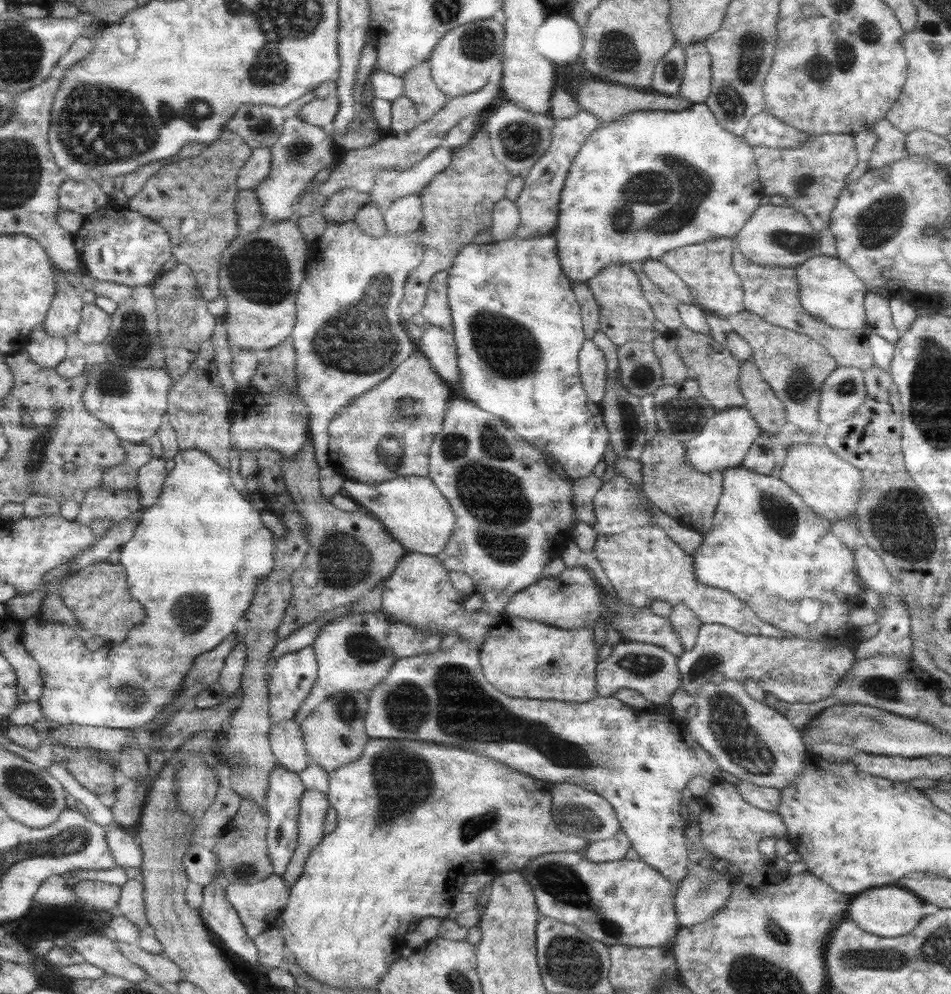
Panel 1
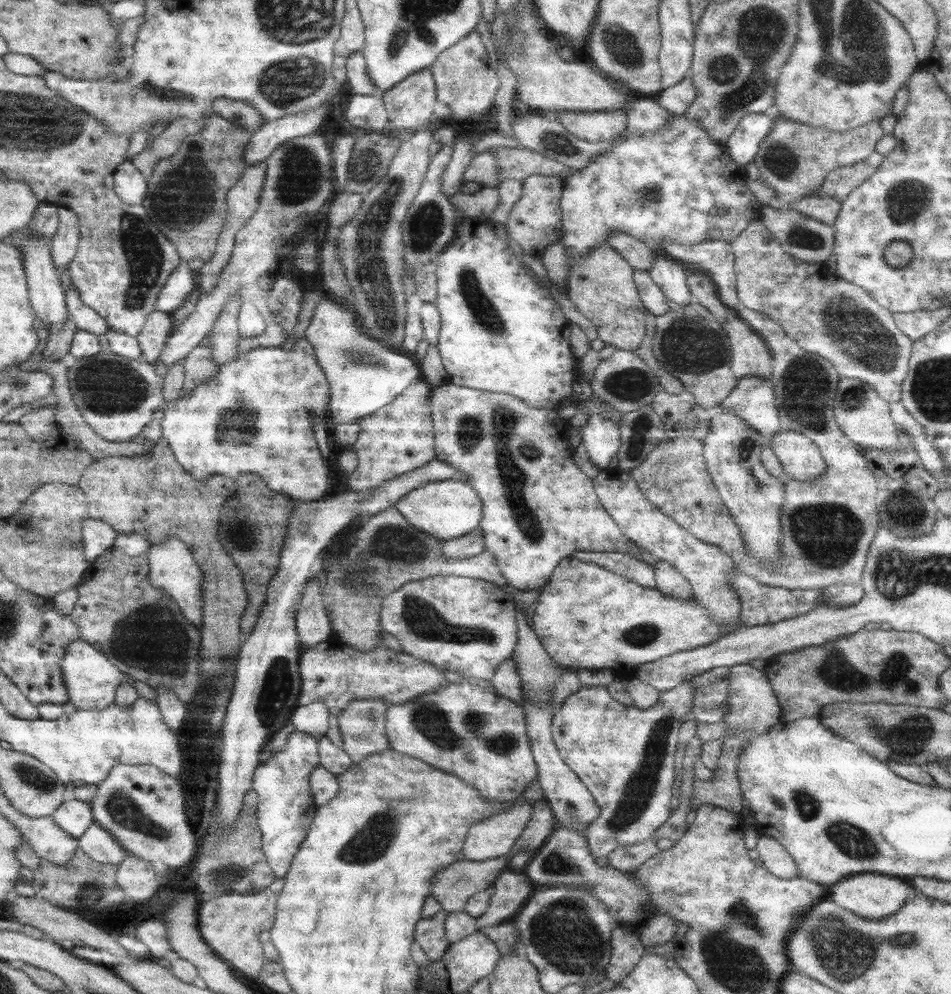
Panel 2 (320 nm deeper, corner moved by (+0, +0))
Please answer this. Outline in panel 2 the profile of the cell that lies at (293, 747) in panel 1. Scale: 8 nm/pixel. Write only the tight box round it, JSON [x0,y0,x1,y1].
[290,702,329,740]

